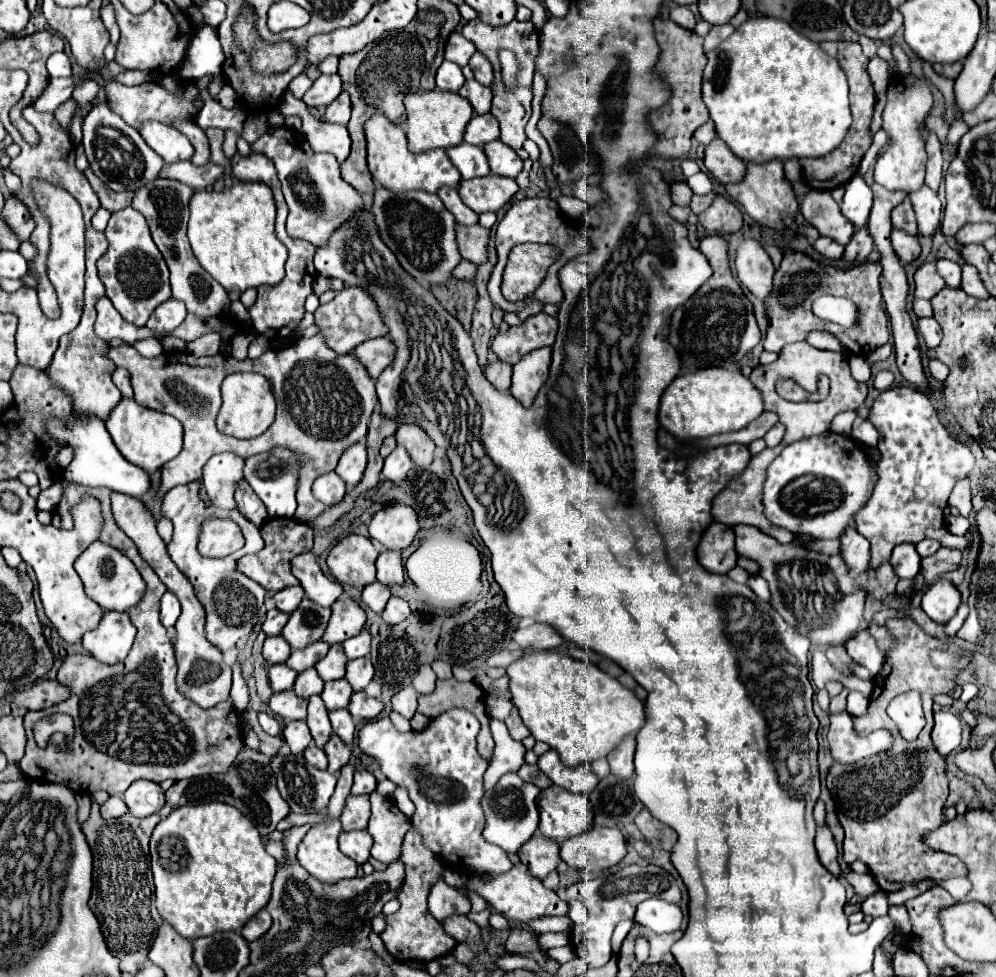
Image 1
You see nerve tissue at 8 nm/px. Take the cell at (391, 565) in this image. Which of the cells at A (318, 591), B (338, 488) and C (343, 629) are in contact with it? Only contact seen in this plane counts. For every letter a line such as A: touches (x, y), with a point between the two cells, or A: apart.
A: apart
B: apart
C: apart

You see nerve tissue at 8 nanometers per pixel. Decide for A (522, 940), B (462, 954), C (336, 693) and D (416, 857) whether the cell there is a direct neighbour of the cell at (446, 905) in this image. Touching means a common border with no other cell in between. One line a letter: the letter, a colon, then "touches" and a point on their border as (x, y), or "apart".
A: apart
B: apart
C: apart
D: touches (427, 903)

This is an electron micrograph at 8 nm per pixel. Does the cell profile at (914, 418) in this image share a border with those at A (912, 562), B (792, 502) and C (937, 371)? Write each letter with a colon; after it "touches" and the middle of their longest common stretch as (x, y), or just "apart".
A: touches (898, 544)
B: touches (872, 492)
C: apart

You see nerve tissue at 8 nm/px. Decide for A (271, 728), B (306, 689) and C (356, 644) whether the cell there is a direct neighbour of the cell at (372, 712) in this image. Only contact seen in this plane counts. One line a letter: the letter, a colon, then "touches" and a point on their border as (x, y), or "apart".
A: apart
B: apart
C: apart

